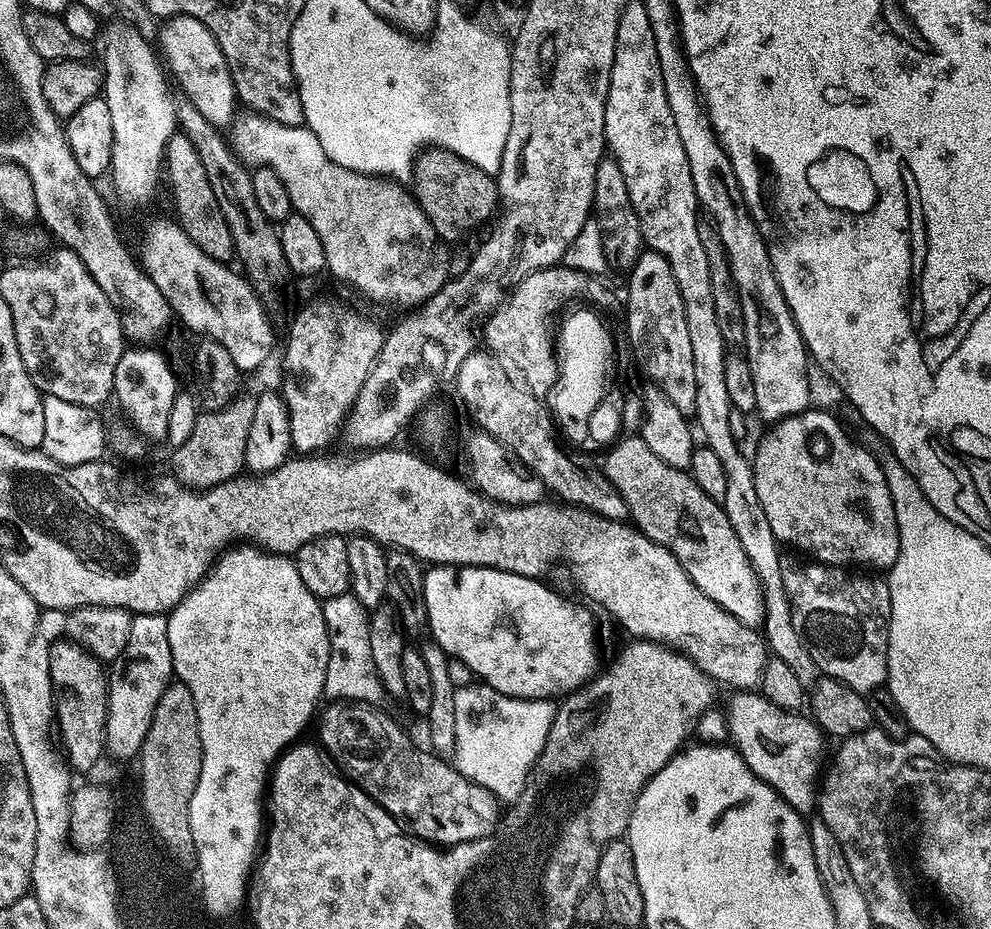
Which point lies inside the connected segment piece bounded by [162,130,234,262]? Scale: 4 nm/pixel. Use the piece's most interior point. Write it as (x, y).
(197, 212)

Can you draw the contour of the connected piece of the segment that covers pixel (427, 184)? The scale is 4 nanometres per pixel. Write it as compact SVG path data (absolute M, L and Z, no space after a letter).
M447 149L423 151L416 159L412 184L416 203L434 226L436 235L448 244L462 239L489 219L490 222L499 209L500 189L495 177Z

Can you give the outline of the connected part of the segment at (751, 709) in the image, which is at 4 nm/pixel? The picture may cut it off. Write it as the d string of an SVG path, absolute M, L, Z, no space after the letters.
M740 690L733 696L736 697L733 698L732 705L726 708L730 740L746 762L746 766L750 766L750 770L754 770L754 774L758 778L762 778L770 787L774 788L796 812L808 814L811 808L813 811L818 804L818 781L821 779L822 765L825 763L825 733L815 719L808 717L807 720L800 712L782 710L778 706L774 706L774 702L767 700L759 691Z

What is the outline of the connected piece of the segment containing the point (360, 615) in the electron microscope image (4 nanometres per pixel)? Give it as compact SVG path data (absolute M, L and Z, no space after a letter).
M351 591L323 601L323 606L330 642L330 662L326 666L324 696L332 702L379 705L380 699L385 699L386 693L374 670L374 657L370 655L370 630L368 629L370 616L367 609L364 609Z

